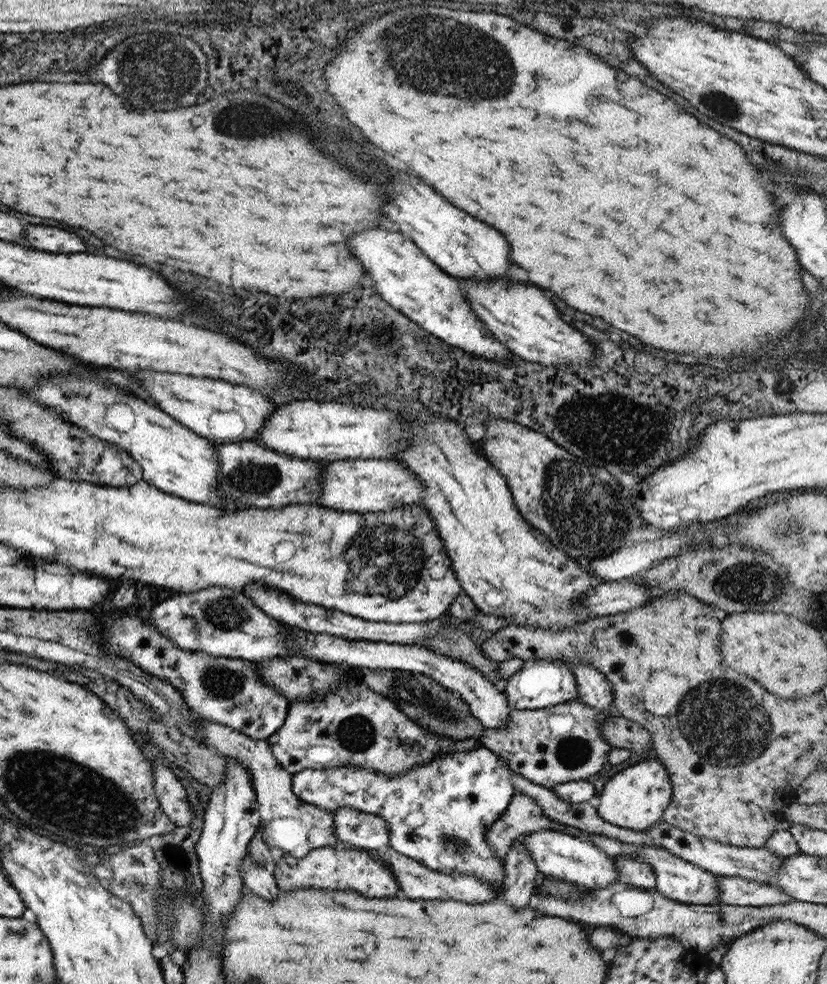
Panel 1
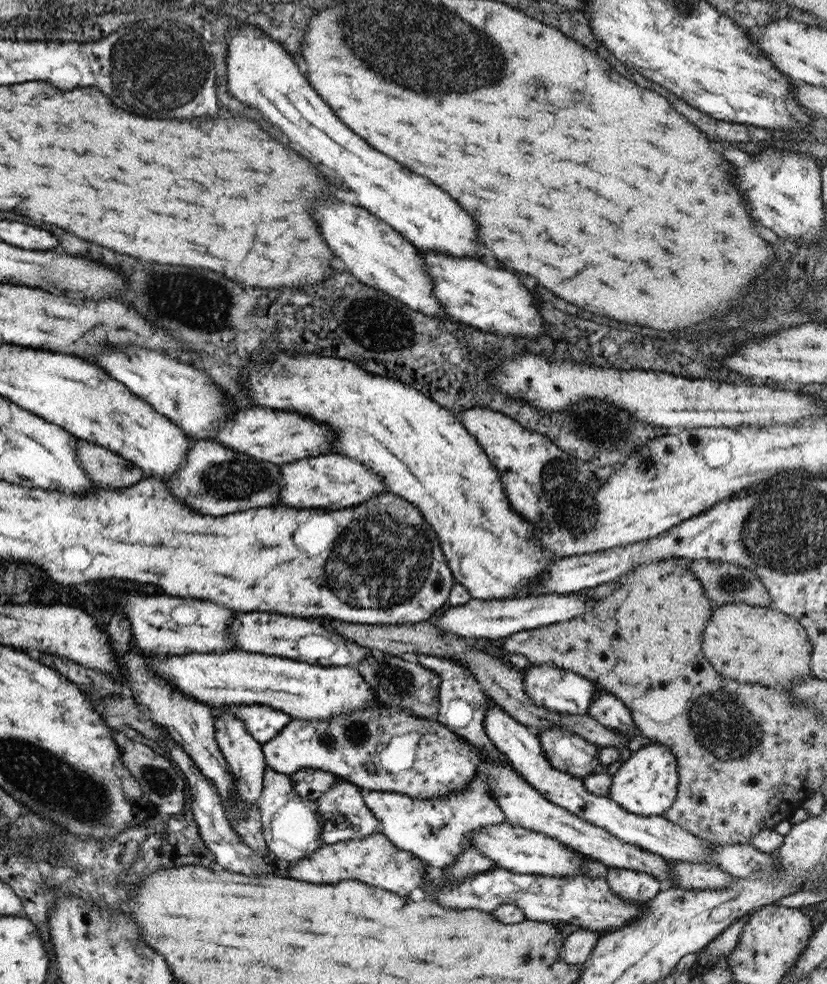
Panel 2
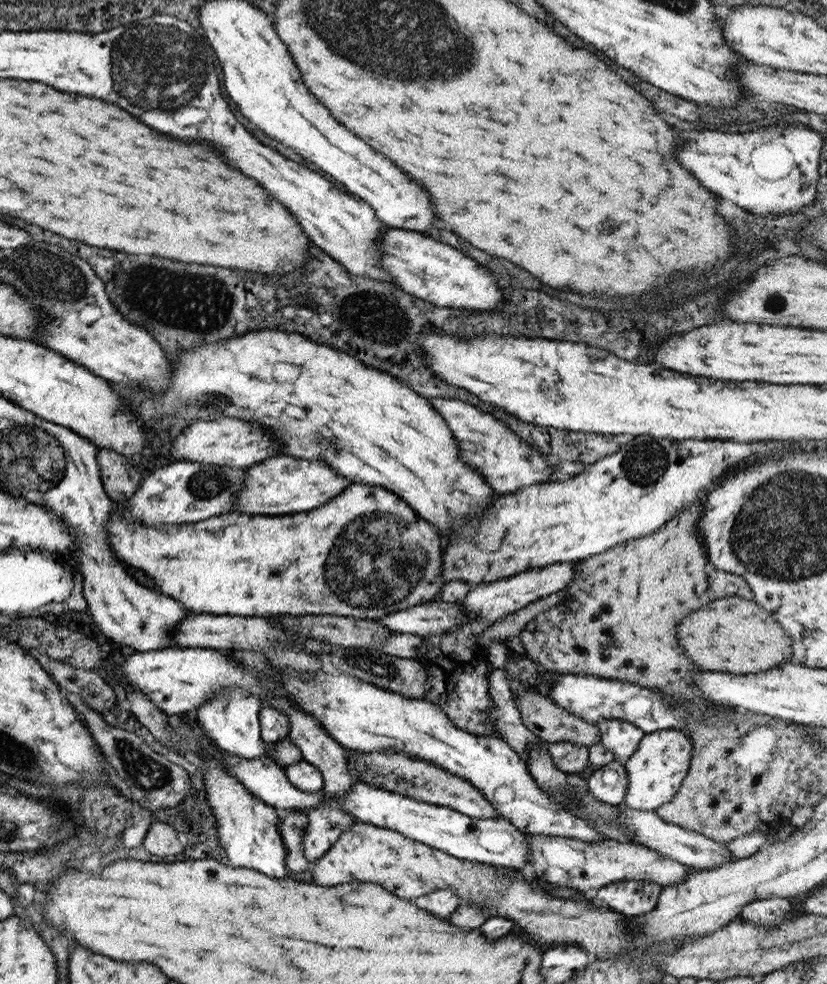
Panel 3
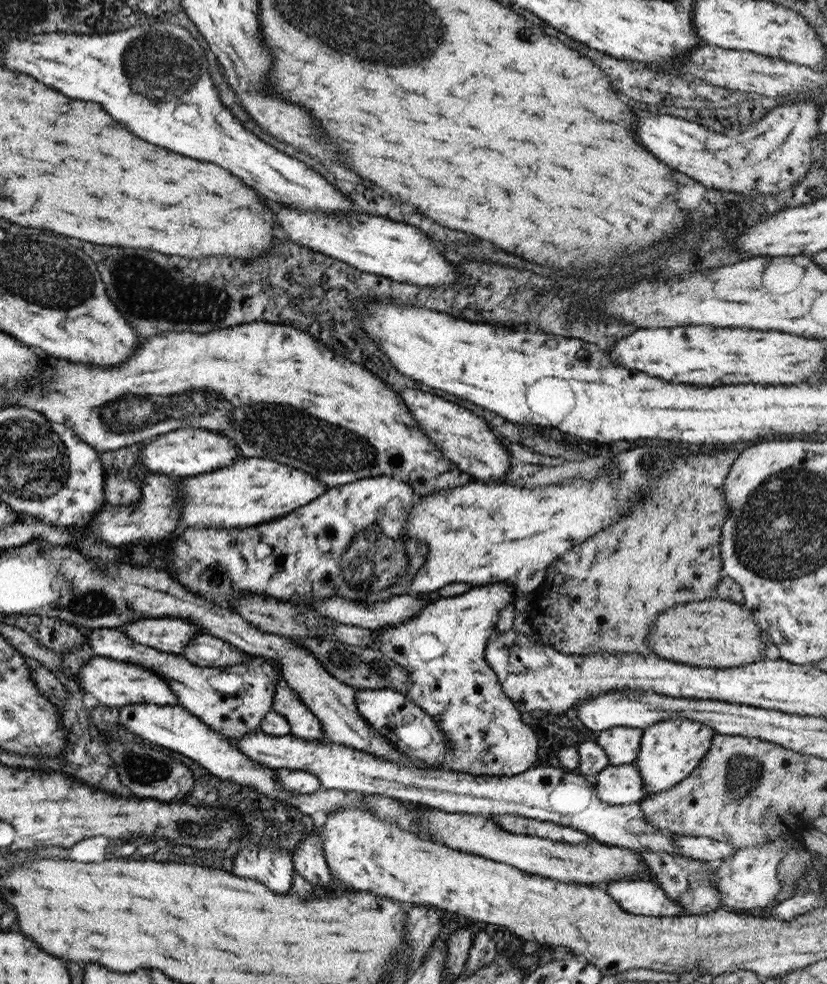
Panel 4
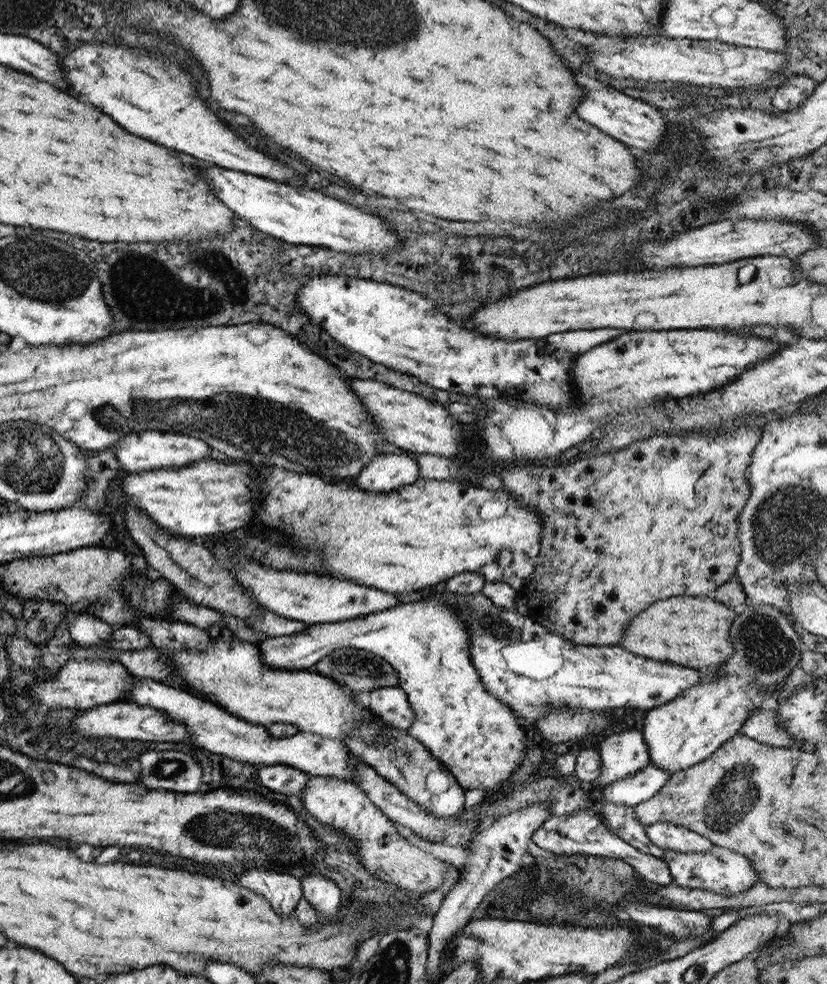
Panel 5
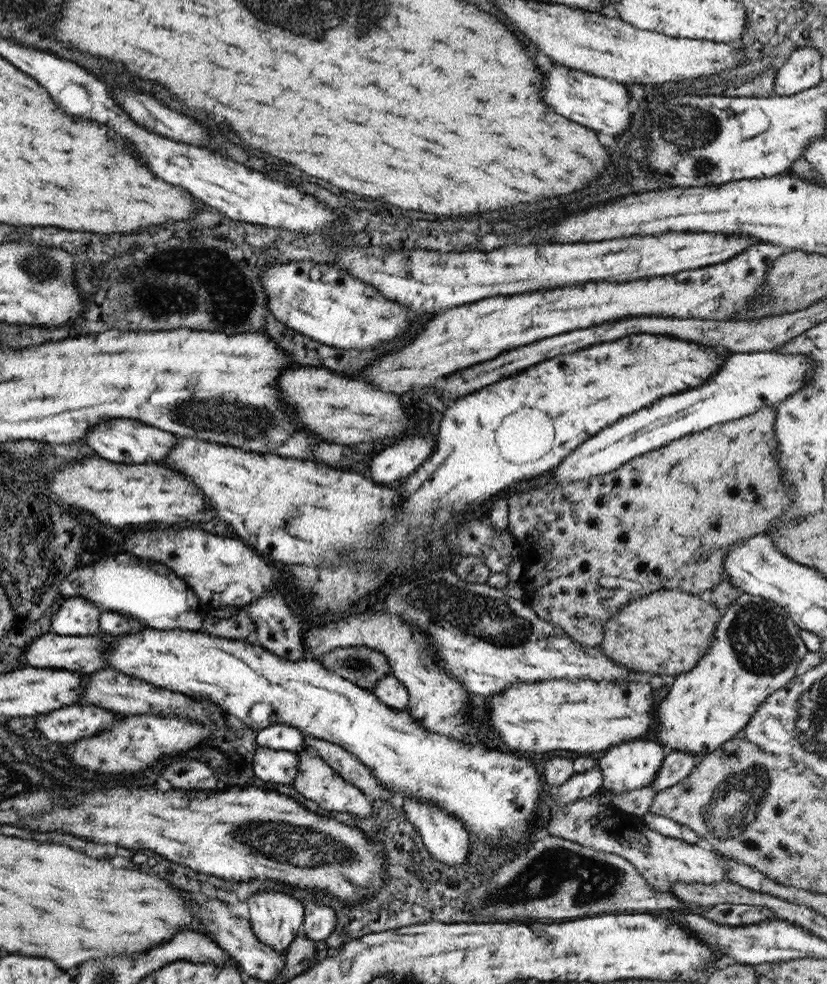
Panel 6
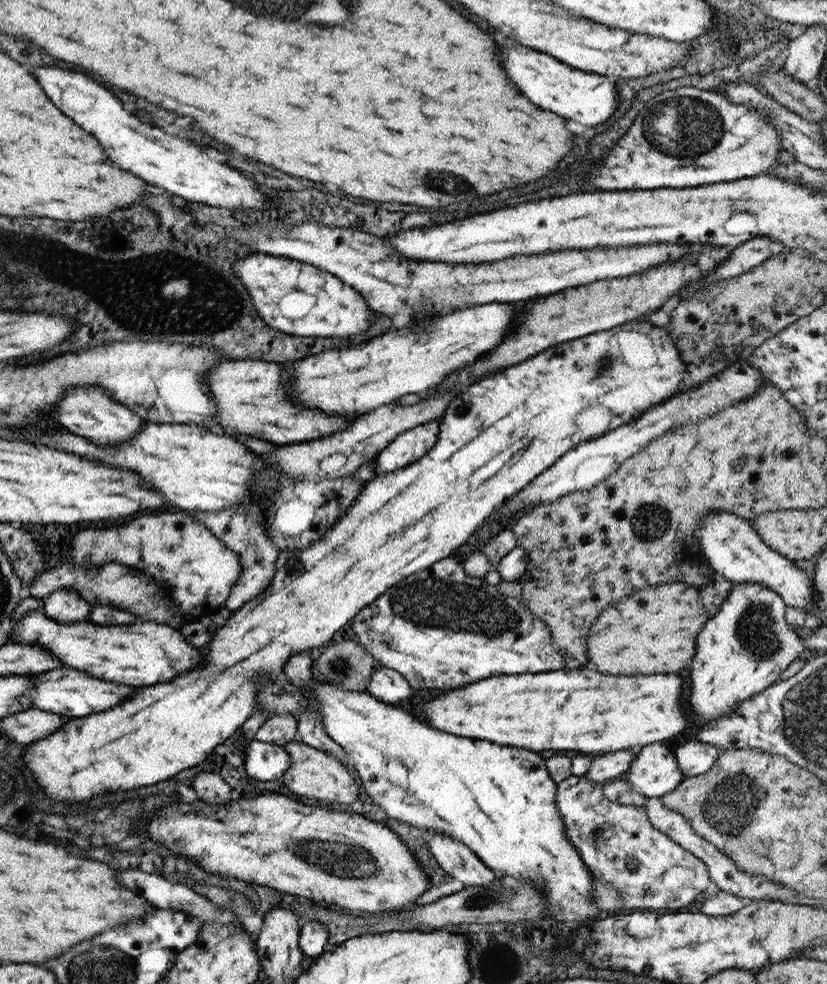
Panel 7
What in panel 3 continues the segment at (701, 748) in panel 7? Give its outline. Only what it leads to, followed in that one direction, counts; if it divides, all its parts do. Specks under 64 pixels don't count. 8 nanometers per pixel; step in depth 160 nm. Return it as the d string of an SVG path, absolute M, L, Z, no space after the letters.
M613 760L601 766L586 779L587 790L599 802L619 805L626 793L626 778L624 766Z

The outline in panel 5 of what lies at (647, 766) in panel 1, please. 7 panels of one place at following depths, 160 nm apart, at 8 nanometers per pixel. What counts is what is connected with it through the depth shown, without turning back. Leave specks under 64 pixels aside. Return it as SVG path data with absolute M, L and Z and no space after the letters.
M747 604L739 607L727 634L731 638L734 653L727 662L719 666L721 670L717 666L713 667L714 672L723 672L723 674L712 674L712 680L696 684L669 702L645 710L640 733L649 750L649 760L659 766L661 771L667 771L669 776L705 760L723 742L739 734L740 726L746 721L746 716L755 707L770 705L772 690L798 666L801 654L799 646L803 646L799 632L794 629L794 624L787 617L768 604L757 606Z

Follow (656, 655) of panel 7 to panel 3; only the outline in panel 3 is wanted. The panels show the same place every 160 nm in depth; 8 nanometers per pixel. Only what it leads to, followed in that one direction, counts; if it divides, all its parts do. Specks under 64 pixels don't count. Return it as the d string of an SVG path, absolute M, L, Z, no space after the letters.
M741 597L711 599L675 627L675 636L683 652L705 671L757 674L761 670L775 668L792 657L792 640L781 630L781 626L753 601Z

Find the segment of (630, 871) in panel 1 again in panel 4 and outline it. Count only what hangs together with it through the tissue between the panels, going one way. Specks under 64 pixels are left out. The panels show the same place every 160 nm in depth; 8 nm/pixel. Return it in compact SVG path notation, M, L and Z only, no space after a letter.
M651 880L611 881L603 886L606 893L629 914L648 917L668 917L684 914L684 910L669 900Z

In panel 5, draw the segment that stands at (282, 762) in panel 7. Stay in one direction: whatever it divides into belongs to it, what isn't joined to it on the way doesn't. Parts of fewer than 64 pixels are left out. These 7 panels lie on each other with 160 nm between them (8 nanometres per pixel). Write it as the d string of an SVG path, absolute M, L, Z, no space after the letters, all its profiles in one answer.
M267 765L257 767L258 782L270 791L279 794L297 794L300 798L306 785L308 774L287 765Z

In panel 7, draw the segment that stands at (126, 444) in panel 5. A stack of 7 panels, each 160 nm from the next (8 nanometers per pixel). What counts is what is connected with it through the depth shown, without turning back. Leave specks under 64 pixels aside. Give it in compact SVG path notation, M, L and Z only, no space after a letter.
M85 386L85 388L77 388L67 392L57 406L57 412L53 416L57 422L61 422L63 428L69 430L73 434L85 437L94 444L100 446L120 446L122 442L126 442L135 436L140 430L140 426L144 426L144 420L133 414L131 410L127 410L125 406L111 400L106 394L106 390L98 386Z

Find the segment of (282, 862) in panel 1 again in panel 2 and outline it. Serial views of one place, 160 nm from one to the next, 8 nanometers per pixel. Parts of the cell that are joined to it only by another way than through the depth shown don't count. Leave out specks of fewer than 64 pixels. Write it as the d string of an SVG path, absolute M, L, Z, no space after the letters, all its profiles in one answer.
M380 831L369 836L321 844L311 854L300 858L286 868L286 876L316 885L331 885L339 881L355 880L405 897L413 888L421 888L426 862L415 858L406 850L395 848Z

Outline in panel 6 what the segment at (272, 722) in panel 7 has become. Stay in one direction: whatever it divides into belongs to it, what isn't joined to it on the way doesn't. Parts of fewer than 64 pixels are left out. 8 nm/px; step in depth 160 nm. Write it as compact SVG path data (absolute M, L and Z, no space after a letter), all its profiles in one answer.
M273 724L256 730L254 741L257 747L265 747L278 751L284 750L293 753L301 750L304 744L301 732L285 724Z

